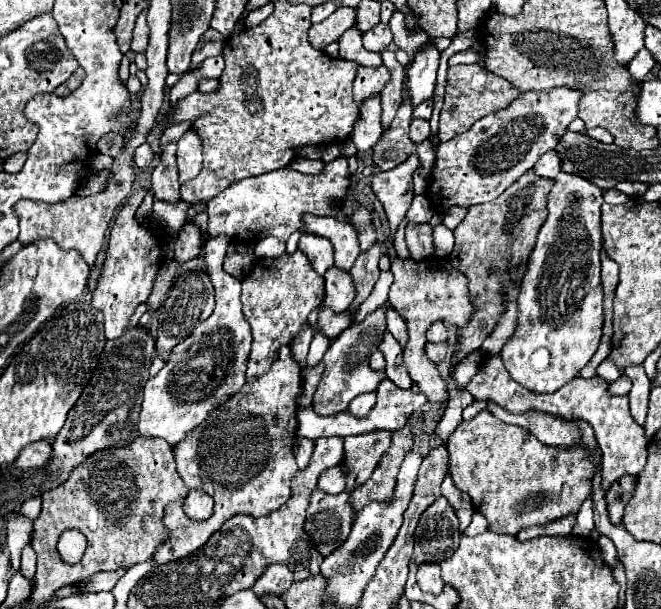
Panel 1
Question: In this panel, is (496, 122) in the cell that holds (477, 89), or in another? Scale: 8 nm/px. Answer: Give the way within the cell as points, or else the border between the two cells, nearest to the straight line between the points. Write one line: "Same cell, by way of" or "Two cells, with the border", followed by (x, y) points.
Two cells, with the border (458, 135), (471, 129), (471, 125), (474, 125), (479, 119), (495, 113), (495, 111), (506, 109), (513, 101), (519, 99), (522, 93)

